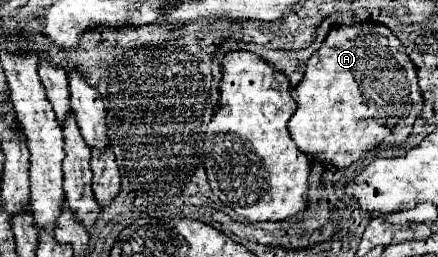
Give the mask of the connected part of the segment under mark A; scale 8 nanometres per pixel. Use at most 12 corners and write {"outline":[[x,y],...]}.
{"outline":[[382,23],[336,25],[294,87],[312,159],[408,139],[416,67]]}

